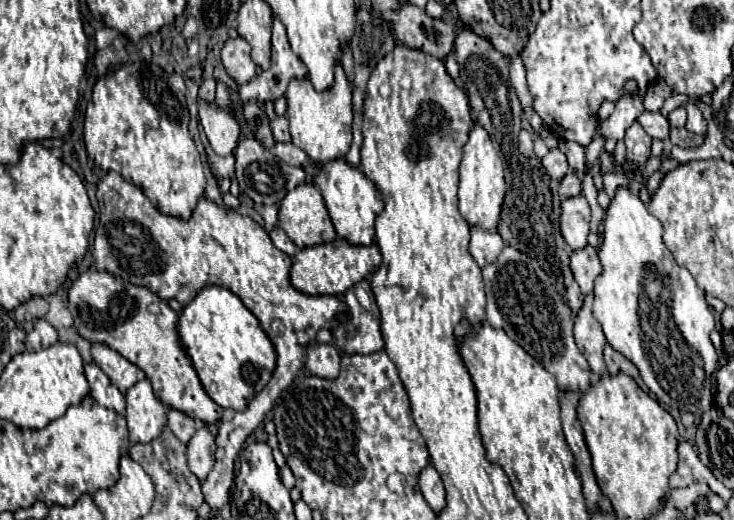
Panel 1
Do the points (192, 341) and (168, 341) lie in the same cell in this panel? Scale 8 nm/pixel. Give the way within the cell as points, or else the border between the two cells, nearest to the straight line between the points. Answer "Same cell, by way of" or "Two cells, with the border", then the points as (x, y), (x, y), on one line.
Two cells, with the border (179, 314), (177, 330), (180, 345), (190, 358), (192, 367), (196, 370), (198, 379), (200, 379), (204, 391), (208, 394)

